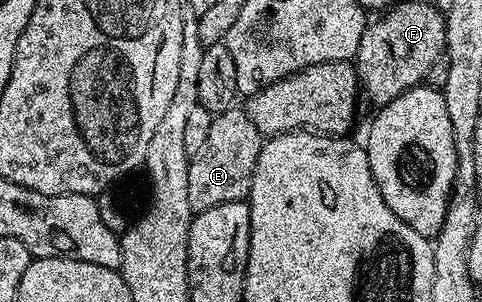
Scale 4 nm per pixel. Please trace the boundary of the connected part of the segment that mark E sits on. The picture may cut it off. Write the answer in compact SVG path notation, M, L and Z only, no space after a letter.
M234 107L214 116L203 151L192 158L187 171L187 195L194 214L207 211L219 203L244 201L249 196L255 163L263 144L263 134L251 123L244 108Z

